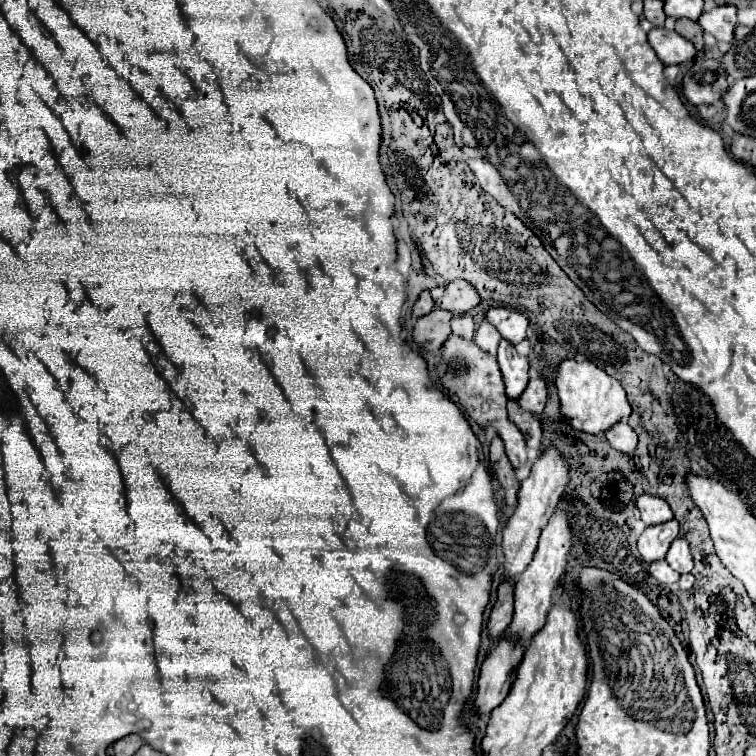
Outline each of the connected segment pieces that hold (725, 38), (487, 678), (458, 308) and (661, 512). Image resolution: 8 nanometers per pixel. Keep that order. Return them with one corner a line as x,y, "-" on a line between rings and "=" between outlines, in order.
719,6
711,12
703,12
697,20
705,32
711,32
719,42
731,42
737,26
737,8
735,6
=
503,634
497,640
493,652
481,666
479,690
475,702
481,714
491,714
491,710
505,700
515,680
515,672
523,658
523,652
525,652
523,644
509,640
507,634
=
455,280
445,288
443,298
437,300
439,308
445,308
453,314
463,314
471,308
475,308
481,302
477,290
473,290
473,286
469,286
469,282
463,280
=
641,494
637,498
637,506
641,510
641,520
647,524
647,526
653,526
653,524
661,524
661,522
667,522
673,518
673,512
669,508
669,504
659,498
659,496
651,496
651,494

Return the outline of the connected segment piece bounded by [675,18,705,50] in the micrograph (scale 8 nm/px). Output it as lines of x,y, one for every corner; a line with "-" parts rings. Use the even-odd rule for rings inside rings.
679,18
677,24
675,24
675,30
677,30
681,36
685,36
687,40
691,40
697,50
703,48
703,44
705,44
705,42
703,42
703,30
701,30
701,26
697,26
697,22
687,20
687,18

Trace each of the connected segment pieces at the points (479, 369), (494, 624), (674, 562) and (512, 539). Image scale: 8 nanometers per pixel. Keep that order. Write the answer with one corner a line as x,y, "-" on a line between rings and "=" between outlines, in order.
449,336
449,340
443,346
441,362
437,364
437,376
439,376
441,388
447,394
451,394
451,398
455,398
479,426
483,426
483,428
493,426
499,432
499,436
505,442
505,452
515,470
521,468
523,464
527,464
525,438
523,438
521,430
513,422
509,422
509,416
507,416
509,398
505,398
505,384
503,384
501,370
497,366
495,356
483,352
473,340
=
503,580
499,586
497,602
489,616
489,632
493,638
499,638
513,620
513,592
515,592
515,580
=
677,538
669,552
667,552
667,562
673,570
685,574
685,572
691,572
693,570
693,558
691,558
691,548
689,548
689,542
685,538
=
549,446
549,448
541,450
537,460
533,462
529,478
521,482
519,506
503,528
503,554
505,554
505,570
507,570
505,576
507,578
519,576
529,566
529,562
533,560
539,534
541,534
543,526
549,522
549,518
551,518
559,498
563,496
567,484
569,484
569,462
567,462
567,458
559,452
557,446

